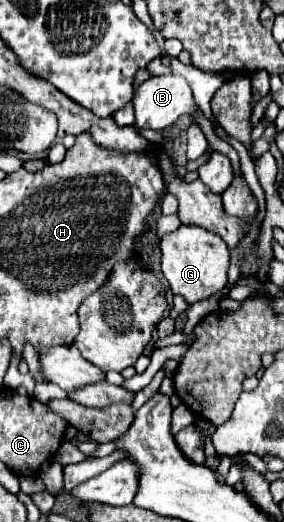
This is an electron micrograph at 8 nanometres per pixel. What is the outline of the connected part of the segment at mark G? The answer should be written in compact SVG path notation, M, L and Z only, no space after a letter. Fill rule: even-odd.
M181 225L177 231L161 237L161 271L171 285L175 295L181 295L187 303L195 303L207 299L217 293L227 283L227 267L229 267L229 247L227 243L201 227Z

